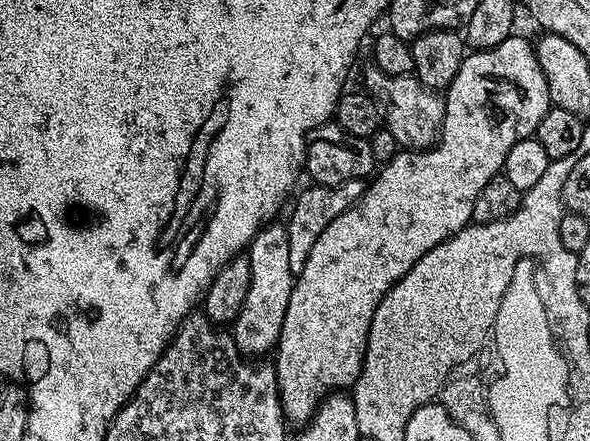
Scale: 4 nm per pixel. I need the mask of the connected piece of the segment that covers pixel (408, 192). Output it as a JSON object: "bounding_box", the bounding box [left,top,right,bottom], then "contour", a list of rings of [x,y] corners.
{"bounding_box":[276,35,552,423],"contour":[[[512,35],[508,39],[504,39],[504,43],[500,43],[491,49],[467,52],[466,58],[460,63],[460,71],[456,71],[456,79],[452,79],[452,83],[445,90],[446,114],[442,120],[442,128],[436,144],[429,149],[397,152],[394,158],[383,164],[373,174],[372,180],[367,184],[366,192],[363,193],[361,199],[348,211],[336,215],[336,219],[332,219],[332,223],[328,223],[328,227],[324,227],[324,231],[320,231],[320,239],[316,239],[308,257],[308,263],[304,263],[302,272],[297,274],[292,287],[292,295],[288,299],[288,312],[284,315],[284,327],[280,331],[280,339],[276,350],[276,358],[278,357],[278,361],[276,360],[278,390],[282,400],[282,414],[286,416],[287,422],[305,423],[309,421],[310,416],[318,410],[318,404],[324,398],[335,391],[346,391],[353,386],[354,380],[358,378],[362,370],[362,360],[366,354],[366,340],[372,323],[372,315],[376,315],[376,307],[380,307],[380,299],[384,299],[387,291],[401,277],[408,275],[408,271],[412,271],[414,264],[425,253],[432,251],[432,247],[444,243],[444,239],[456,235],[465,225],[471,224],[477,195],[493,176],[501,174],[504,159],[508,159],[508,151],[512,151],[512,143],[516,143],[520,137],[533,137],[537,134],[540,119],[544,119],[544,115],[552,107],[548,95],[548,85],[544,79],[544,73],[540,71],[538,56],[534,54],[534,45],[518,36]]]}

